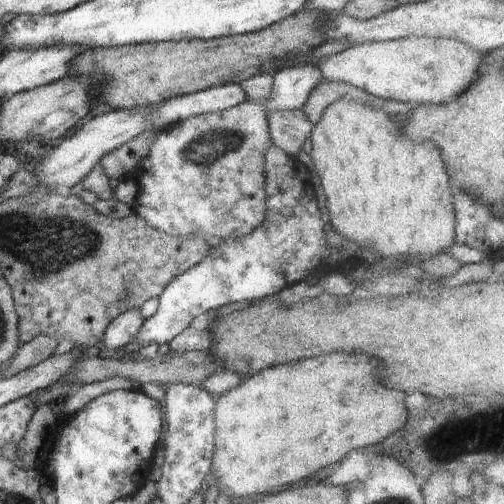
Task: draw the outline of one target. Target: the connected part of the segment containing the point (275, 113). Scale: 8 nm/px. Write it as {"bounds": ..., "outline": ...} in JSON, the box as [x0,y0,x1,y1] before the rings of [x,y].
{"bounds":[268,109,313,156],"outline":[[[302,109],[272,110],[268,114],[270,140],[286,154],[297,156],[312,129],[313,124]]]}

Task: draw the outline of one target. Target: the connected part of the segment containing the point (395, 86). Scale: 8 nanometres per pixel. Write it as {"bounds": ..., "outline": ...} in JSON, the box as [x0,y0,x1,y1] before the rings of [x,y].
{"bounds":[318,36,486,104],"outline":[[[409,36],[354,45],[336,56],[322,58],[318,68],[324,81],[346,82],[376,98],[430,104],[454,100],[458,92],[464,92],[470,80],[476,80],[474,74],[486,54],[452,38]]]}

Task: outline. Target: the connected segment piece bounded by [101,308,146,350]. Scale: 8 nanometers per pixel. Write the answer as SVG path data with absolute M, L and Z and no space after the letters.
M136 308L123 312L110 322L110 326L106 328L101 342L104 342L106 348L111 350L122 348L134 342L134 338L138 334L138 330L142 328L144 320L146 318Z

